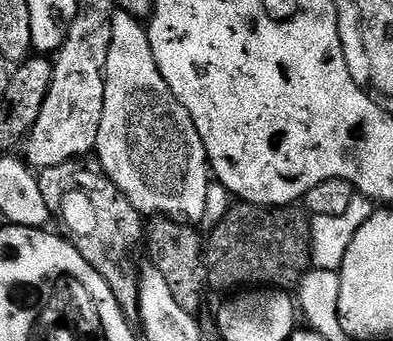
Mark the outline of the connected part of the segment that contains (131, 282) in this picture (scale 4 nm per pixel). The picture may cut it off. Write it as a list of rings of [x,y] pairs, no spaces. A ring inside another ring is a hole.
[[[74,161],[42,170],[37,184],[43,193],[43,201],[47,201],[50,216],[57,218],[58,215],[74,240],[89,239],[100,227],[105,227],[105,231],[97,235],[97,247],[82,246],[81,256],[97,270],[103,281],[107,281],[126,319],[136,320],[141,313],[141,284],[139,267],[133,264],[133,250],[136,249],[137,242],[140,239],[142,242],[143,239],[143,217],[131,205],[131,201],[125,199],[108,175],[97,169],[92,171],[89,167],[80,167],[81,165],[80,162]]]

